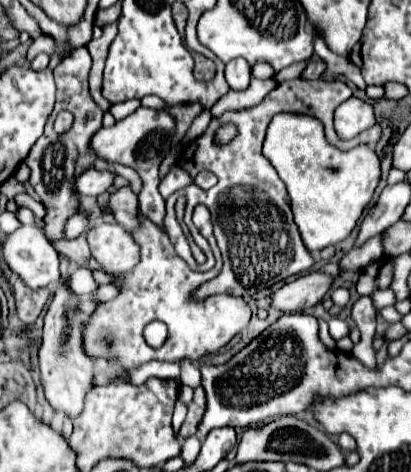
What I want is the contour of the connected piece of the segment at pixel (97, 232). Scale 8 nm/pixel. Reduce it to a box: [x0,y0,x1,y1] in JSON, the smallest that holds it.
[87,223,139,273]

